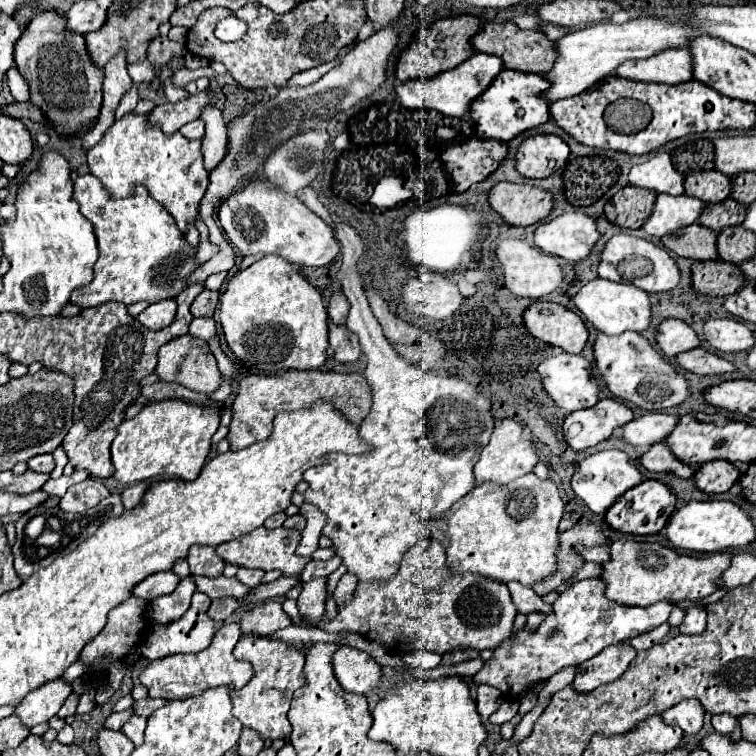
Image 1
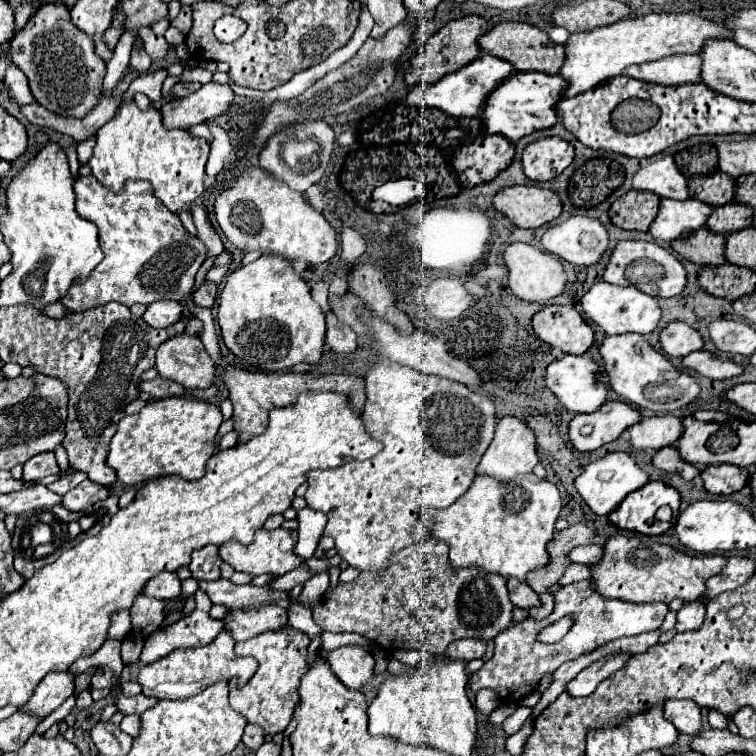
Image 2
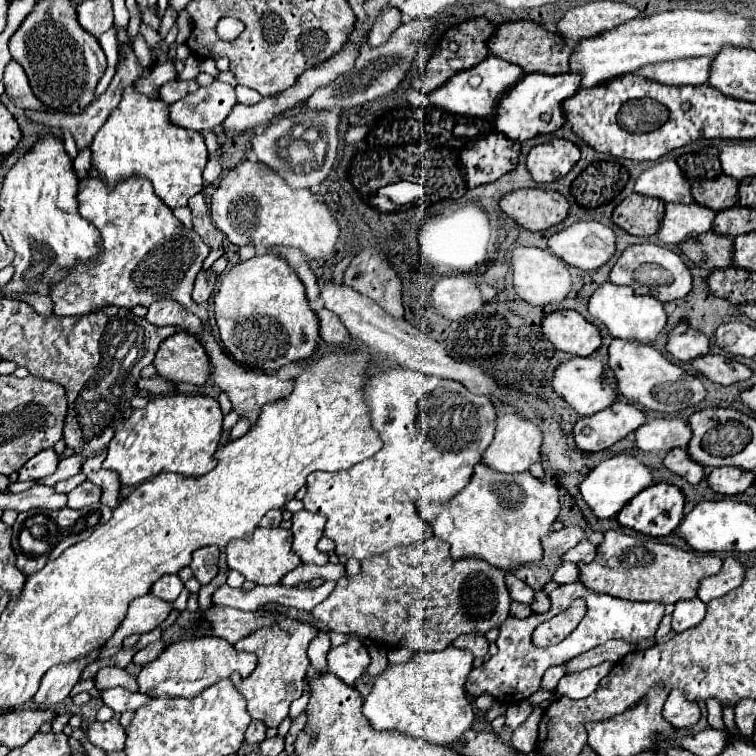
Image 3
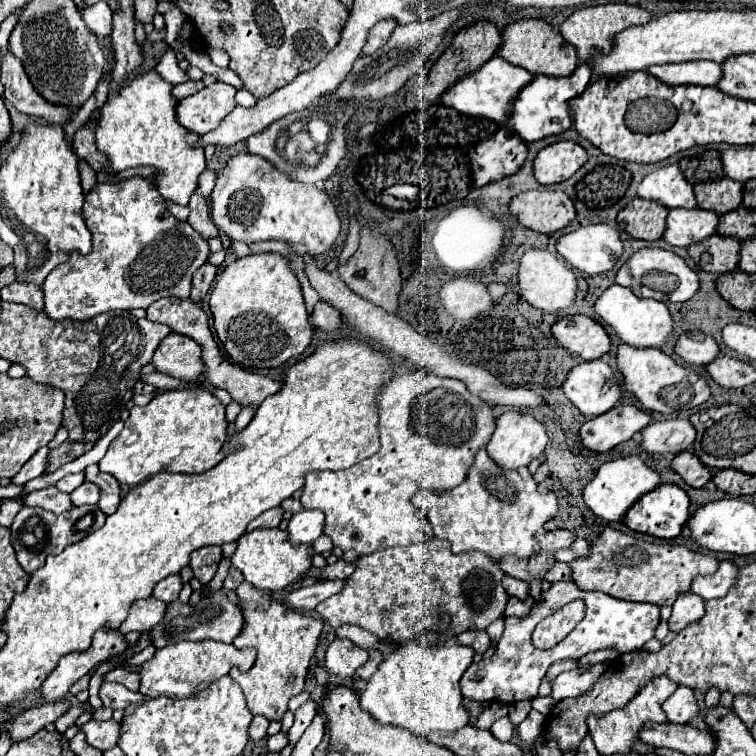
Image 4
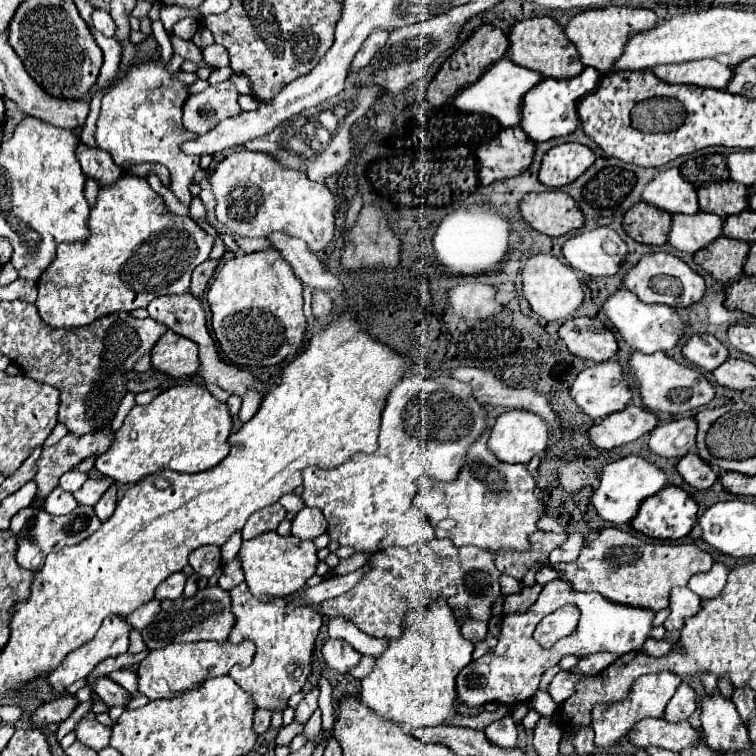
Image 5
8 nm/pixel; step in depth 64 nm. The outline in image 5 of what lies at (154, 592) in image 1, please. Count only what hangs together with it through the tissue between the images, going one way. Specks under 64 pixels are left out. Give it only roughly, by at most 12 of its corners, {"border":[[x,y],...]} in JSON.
{"border":[[174,572],[156,588],[156,600],[182,596],[186,574]]}

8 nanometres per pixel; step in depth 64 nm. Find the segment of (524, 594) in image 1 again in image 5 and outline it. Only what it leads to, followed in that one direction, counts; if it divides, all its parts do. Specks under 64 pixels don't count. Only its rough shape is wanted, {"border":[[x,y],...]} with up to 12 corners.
{"border":[[500,576],[502,596],[520,592],[520,582],[512,576]]}

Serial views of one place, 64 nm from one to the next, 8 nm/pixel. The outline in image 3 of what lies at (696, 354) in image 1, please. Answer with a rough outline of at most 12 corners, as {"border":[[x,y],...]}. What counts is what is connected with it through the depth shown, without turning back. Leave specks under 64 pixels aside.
{"border":[[708,354],[692,366],[708,380],[730,386],[752,376],[742,362]]}

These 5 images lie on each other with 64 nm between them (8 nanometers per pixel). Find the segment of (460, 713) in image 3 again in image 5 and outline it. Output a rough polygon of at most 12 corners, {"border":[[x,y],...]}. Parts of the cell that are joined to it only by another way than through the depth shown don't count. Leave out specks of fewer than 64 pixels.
{"border":[[446,600],[412,610],[360,680],[406,730],[454,716],[472,662]]}

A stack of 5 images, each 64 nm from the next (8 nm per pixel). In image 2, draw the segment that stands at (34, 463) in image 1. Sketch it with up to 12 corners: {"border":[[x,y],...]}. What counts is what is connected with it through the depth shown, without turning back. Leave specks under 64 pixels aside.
{"border":[[54,452],[32,456],[24,464],[22,480],[60,474]]}

